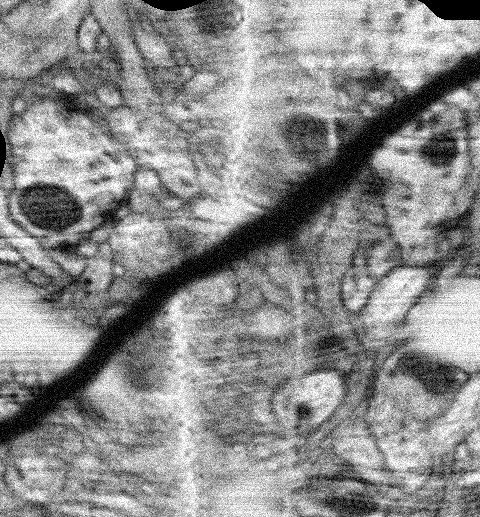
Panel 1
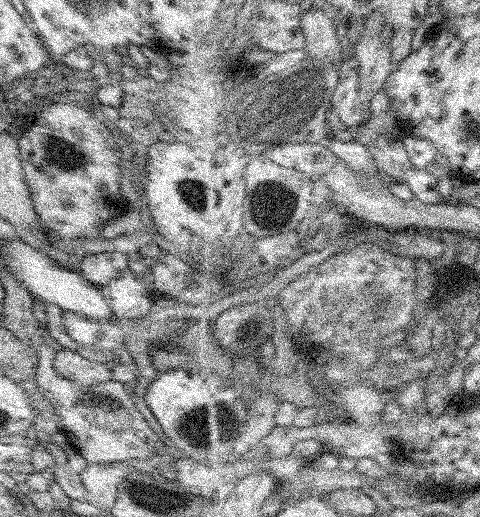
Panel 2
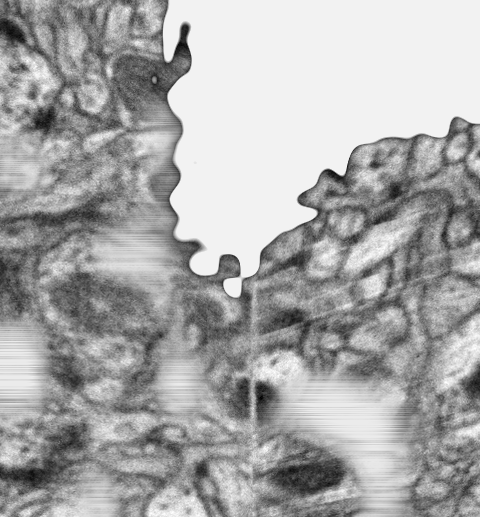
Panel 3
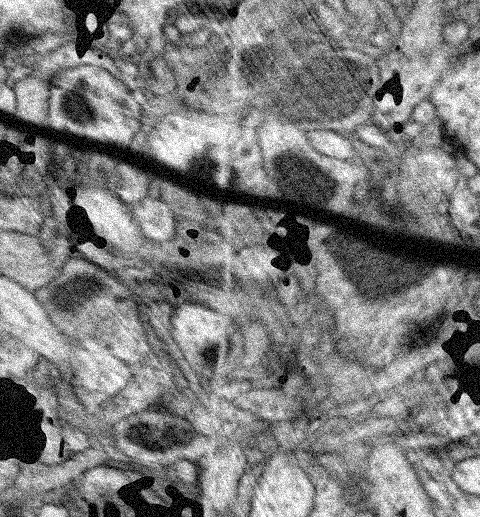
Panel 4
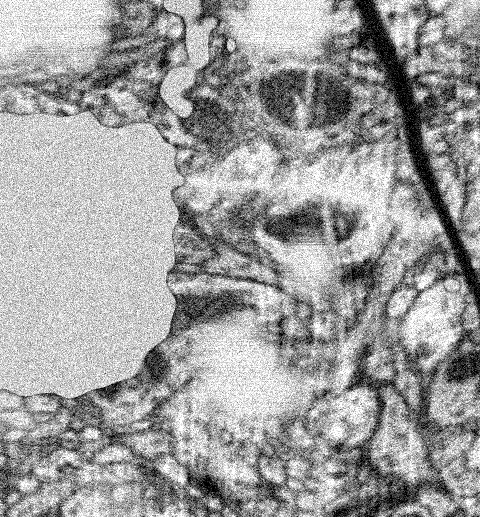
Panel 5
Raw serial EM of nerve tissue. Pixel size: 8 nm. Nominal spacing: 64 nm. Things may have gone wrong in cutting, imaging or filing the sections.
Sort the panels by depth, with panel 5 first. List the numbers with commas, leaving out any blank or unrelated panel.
5, 1, 4, 3, 2

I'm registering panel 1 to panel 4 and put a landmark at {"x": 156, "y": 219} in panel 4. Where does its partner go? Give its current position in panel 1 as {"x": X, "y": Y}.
{"x": 357, "y": 286}

